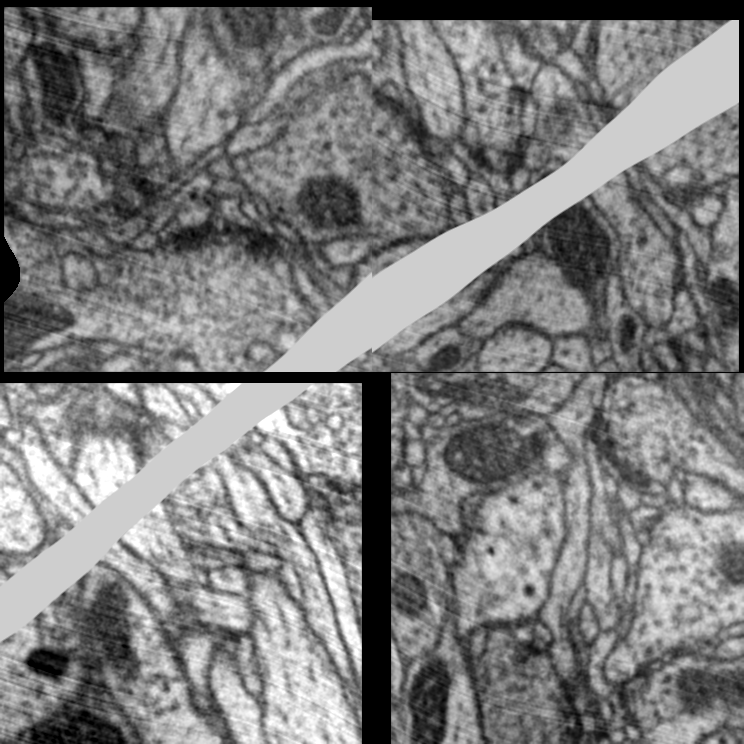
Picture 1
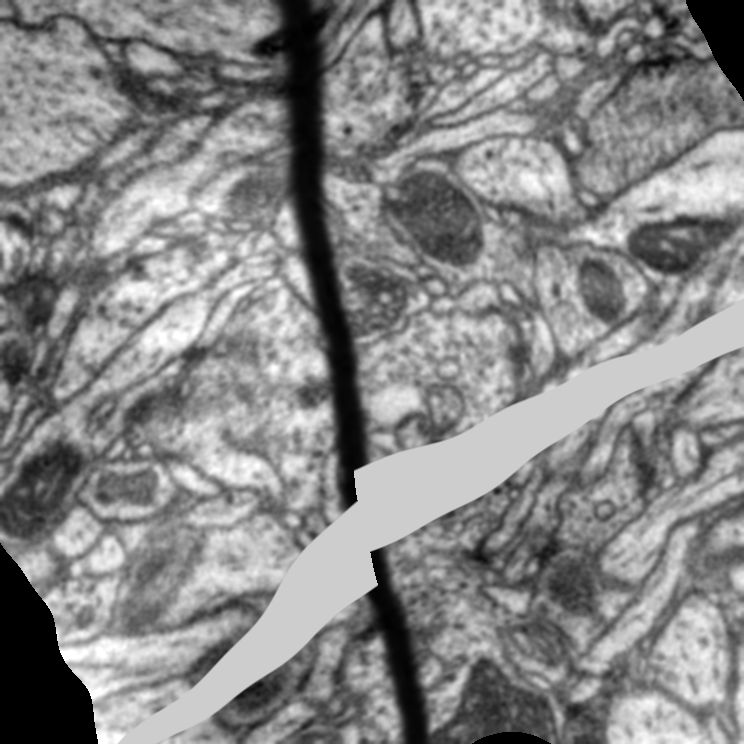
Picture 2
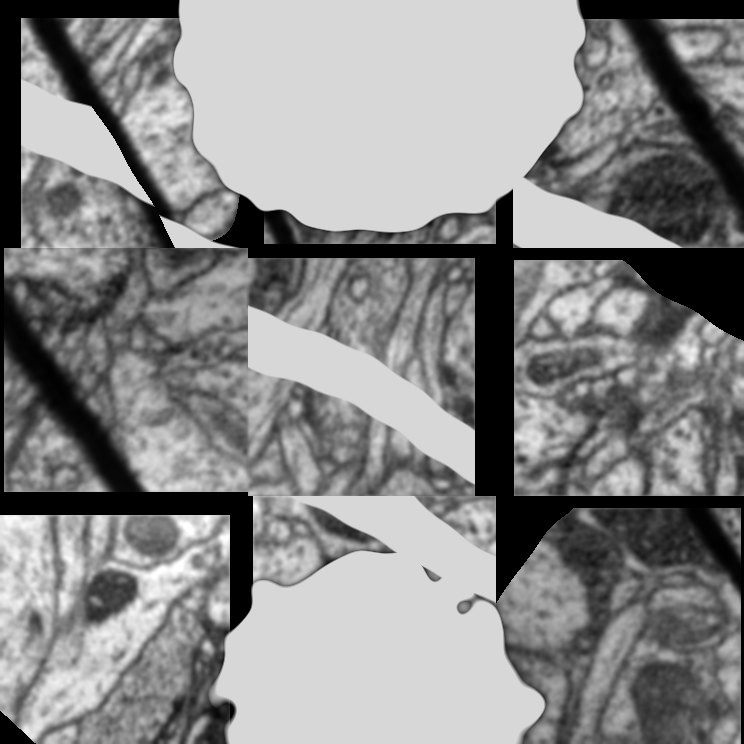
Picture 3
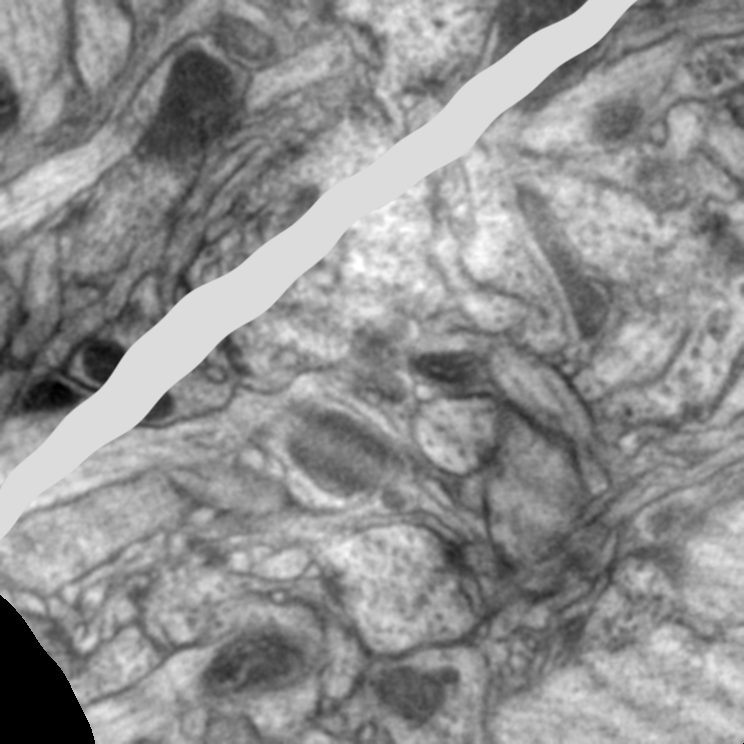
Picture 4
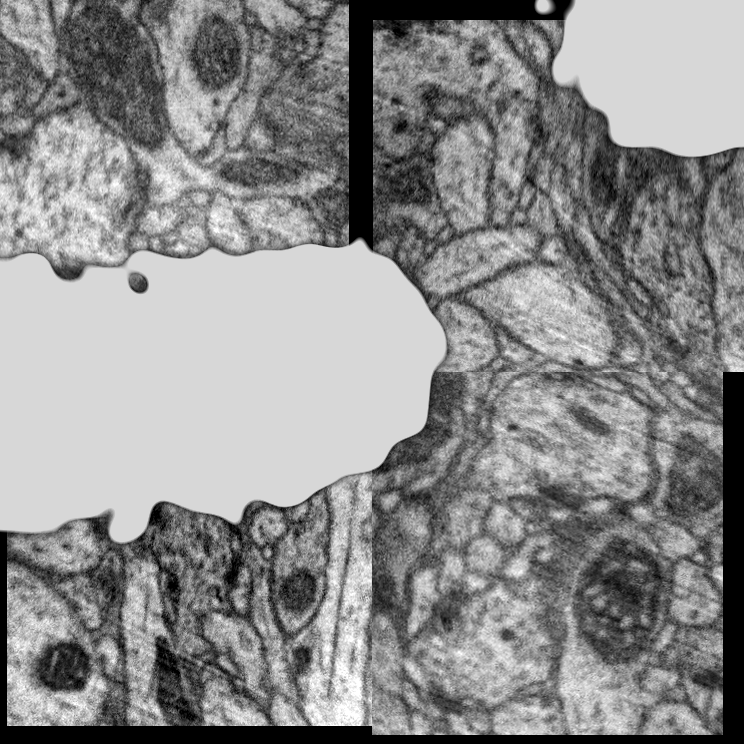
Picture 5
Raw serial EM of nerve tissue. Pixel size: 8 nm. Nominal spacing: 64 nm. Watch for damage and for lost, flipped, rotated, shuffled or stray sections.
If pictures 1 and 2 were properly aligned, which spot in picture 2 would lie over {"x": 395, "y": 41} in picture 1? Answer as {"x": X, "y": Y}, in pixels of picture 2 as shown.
{"x": 116, "y": 410}

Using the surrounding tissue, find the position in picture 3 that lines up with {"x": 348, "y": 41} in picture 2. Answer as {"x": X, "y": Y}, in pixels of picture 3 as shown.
{"x": 33, "y": 169}

